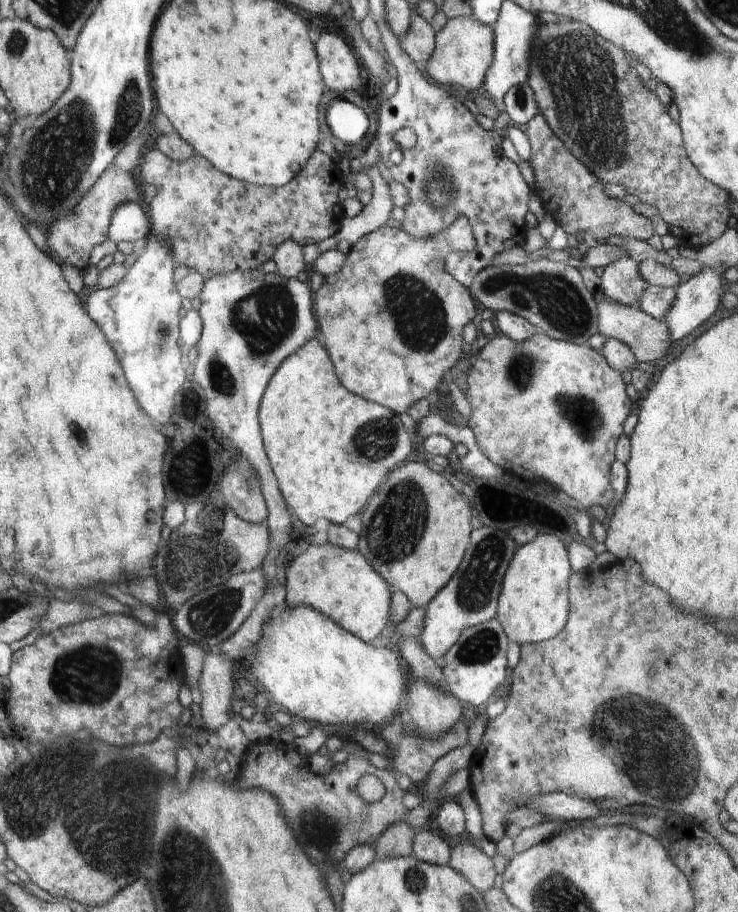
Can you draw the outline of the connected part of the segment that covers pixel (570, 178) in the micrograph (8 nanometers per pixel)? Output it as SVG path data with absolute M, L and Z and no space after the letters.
M538 113L526 126L531 142L531 159L536 175L536 193L544 208L564 227L565 233L584 232L589 243L599 238L628 237L646 241L655 234L652 221L636 214L628 203L606 195L603 182L554 134L542 113Z

